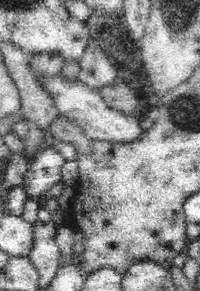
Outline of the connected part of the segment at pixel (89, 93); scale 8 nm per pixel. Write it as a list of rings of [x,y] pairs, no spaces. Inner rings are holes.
[[[61,73],[56,78],[46,78],[42,86],[56,101],[60,116],[69,118],[92,140],[114,142],[116,144],[132,144],[132,142],[136,142],[144,136],[145,131],[142,130],[142,126],[140,126],[141,120],[137,116],[126,116],[112,110],[99,95],[98,90],[92,90],[77,79],[68,81]]]

